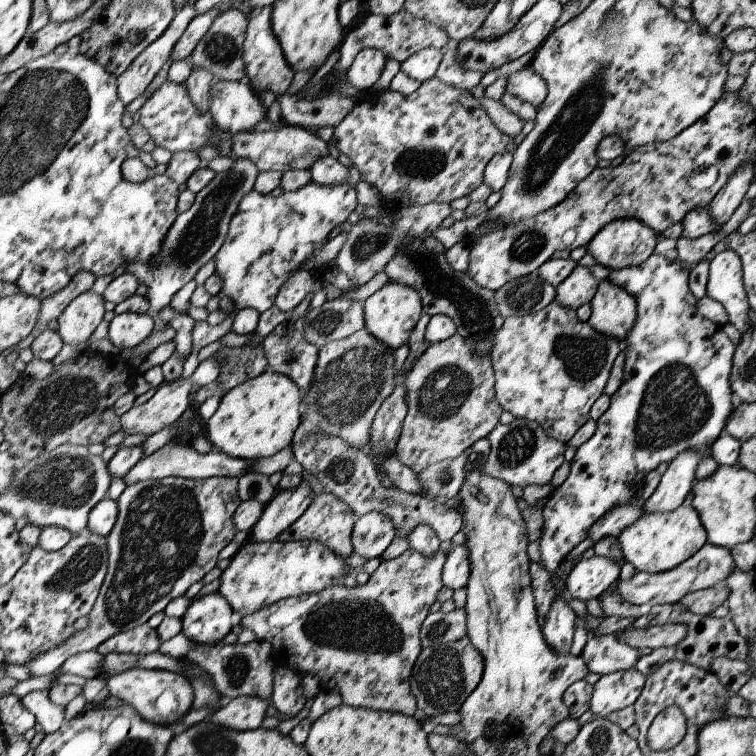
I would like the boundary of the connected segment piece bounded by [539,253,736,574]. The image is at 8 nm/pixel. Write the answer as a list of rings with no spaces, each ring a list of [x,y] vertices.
[[[657,253],[652,254],[648,260],[645,260],[637,267],[626,267],[615,271],[610,271],[606,280],[613,285],[619,286],[629,292],[637,302],[637,319],[631,331],[627,334],[624,340],[625,365],[623,366],[623,381],[622,386],[611,396],[611,403],[608,410],[597,420],[597,427],[594,434],[582,446],[579,446],[575,451],[575,456],[569,463],[571,466],[568,478],[559,487],[555,487],[555,491],[551,496],[542,503],[543,514],[543,529],[541,537],[539,538],[540,552],[542,557],[542,564],[545,569],[554,574],[559,568],[560,564],[564,562],[567,552],[570,552],[580,542],[589,537],[590,525],[594,524],[601,516],[607,512],[620,506],[632,503],[641,494],[641,487],[643,480],[648,472],[656,470],[662,462],[670,464],[680,453],[684,451],[708,451],[713,442],[720,437],[724,430],[729,416],[733,413],[736,399],[734,392],[731,389],[731,368],[733,365],[733,356],[735,353],[735,345],[730,341],[726,334],[720,331],[721,326],[714,324],[714,321],[705,319],[700,316],[697,309],[697,298],[692,296],[689,289],[689,270],[683,265],[680,266],[679,260],[668,261],[664,256]]]

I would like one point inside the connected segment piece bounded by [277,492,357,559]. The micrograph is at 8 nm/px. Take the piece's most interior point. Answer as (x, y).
(329, 520)

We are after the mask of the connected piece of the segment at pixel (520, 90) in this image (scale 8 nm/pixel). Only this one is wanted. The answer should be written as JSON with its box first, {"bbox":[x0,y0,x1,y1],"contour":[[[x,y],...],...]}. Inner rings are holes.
{"bbox":[505,65,547,109],"contour":[[[529,65],[507,78],[505,90],[537,109],[547,97],[547,86],[544,79]]]}

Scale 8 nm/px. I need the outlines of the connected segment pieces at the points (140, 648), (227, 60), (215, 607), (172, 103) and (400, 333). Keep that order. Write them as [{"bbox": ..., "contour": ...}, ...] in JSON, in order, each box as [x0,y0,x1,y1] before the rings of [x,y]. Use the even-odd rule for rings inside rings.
[{"bbox":[97,623,161,656],"contour":[[[148,623],[137,626],[136,628],[119,632],[105,640],[97,651],[106,656],[110,652],[121,652],[128,654],[148,654],[159,650],[161,640],[158,633],[148,626]]]},{"bbox":[189,7,249,81],"contour":[[[226,7],[213,20],[209,31],[194,47],[189,56],[194,68],[200,67],[210,71],[215,81],[244,81],[246,80],[245,64],[243,61],[243,44],[245,41],[249,18],[237,8]]]},{"bbox":[182,592,231,645],"contour":[[[218,592],[205,595],[187,608],[182,621],[182,632],[194,643],[215,645],[231,632],[231,606]]]},{"bbox":[139,81,216,152],"contour":[[[168,81],[158,88],[139,109],[139,122],[152,136],[156,146],[167,148],[170,152],[199,152],[206,146],[216,146],[211,142],[211,136],[216,128],[210,112],[200,114],[194,106],[186,87],[180,83]]]},{"bbox":[364,283,422,350],"contour":[[[386,283],[380,290],[369,296],[364,302],[365,329],[375,336],[379,342],[383,342],[388,348],[396,350],[408,343],[410,334],[422,312],[421,298],[412,287],[396,283]]]}]

